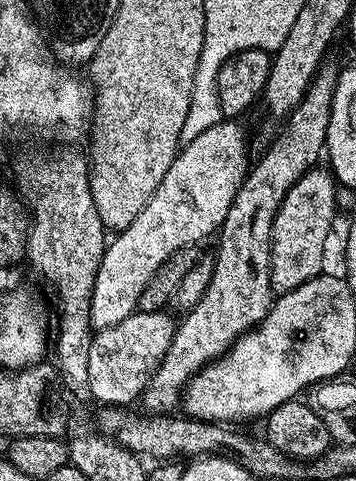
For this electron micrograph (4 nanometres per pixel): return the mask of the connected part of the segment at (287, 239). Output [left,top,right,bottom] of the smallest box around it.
[271,168,337,292]

